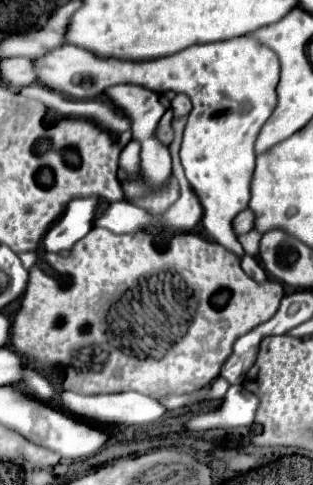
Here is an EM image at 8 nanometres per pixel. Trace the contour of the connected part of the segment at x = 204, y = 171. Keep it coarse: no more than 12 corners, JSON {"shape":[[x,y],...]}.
{"shape":[[251,37],[135,63],[61,45],[33,67],[73,99],[187,93],[179,151],[207,233],[245,255],[253,143],[279,59]]}

